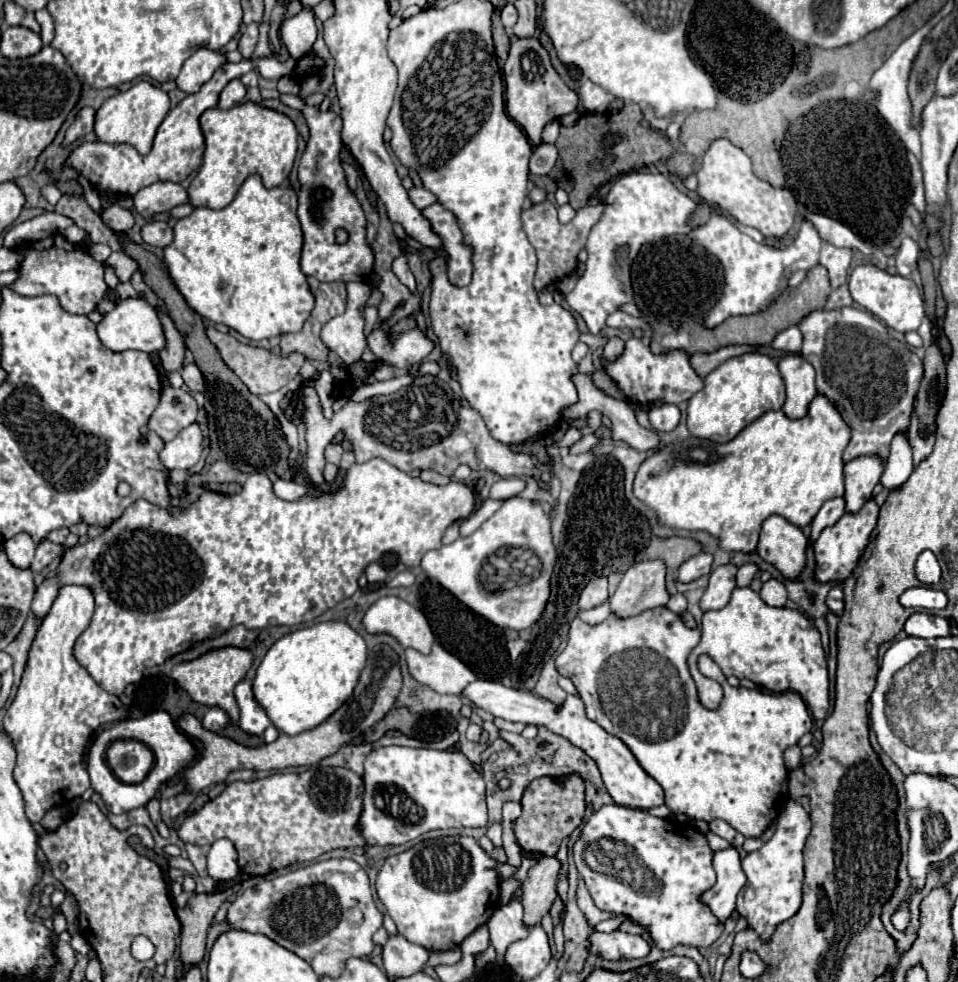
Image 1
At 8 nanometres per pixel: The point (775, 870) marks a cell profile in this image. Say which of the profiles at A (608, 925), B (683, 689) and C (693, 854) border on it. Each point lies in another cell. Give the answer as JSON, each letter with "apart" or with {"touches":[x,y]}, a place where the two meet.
{"A":"apart","B":{"touches":[783,809]},"C":"apart"}

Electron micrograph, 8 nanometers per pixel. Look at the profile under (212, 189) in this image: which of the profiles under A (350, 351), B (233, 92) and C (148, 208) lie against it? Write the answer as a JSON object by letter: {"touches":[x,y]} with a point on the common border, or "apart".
{"A":"apart","B":{"touches":[229,107]},"C":{"touches":[188,195]}}

